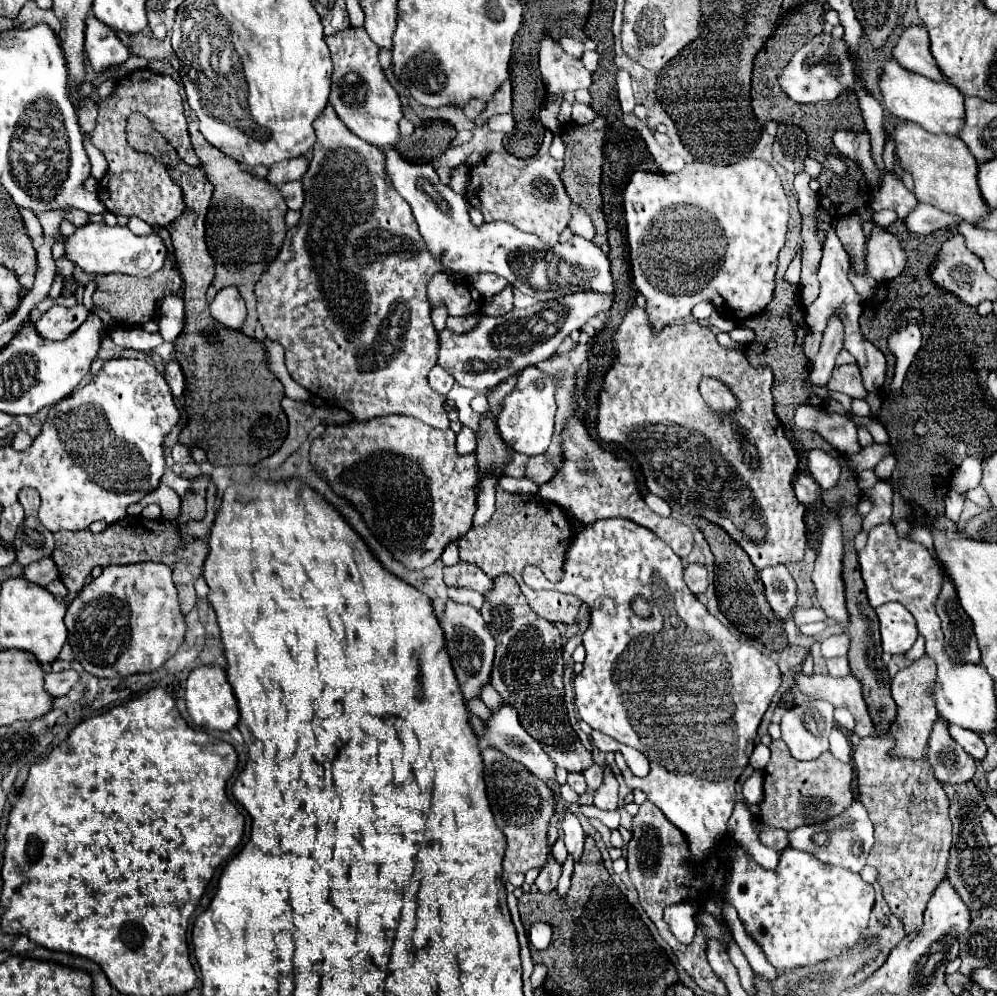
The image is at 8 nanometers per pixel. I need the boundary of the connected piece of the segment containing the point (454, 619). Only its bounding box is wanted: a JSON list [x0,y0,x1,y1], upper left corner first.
[441,599,495,699]

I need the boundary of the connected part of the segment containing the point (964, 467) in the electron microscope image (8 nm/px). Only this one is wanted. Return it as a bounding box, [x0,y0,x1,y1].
[951,457,981,495]

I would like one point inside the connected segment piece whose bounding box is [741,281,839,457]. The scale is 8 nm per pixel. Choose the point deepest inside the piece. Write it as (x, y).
(780, 330)

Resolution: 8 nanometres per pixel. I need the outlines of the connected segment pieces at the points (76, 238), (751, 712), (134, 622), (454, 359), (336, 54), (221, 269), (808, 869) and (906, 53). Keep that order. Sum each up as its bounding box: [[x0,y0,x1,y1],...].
[[57,223,167,277],[523,519,781,857],[65,561,187,677],[439,291,613,391],[325,27,403,149],[185,111,287,335],[727,849,875,971],[893,25,947,81]]

